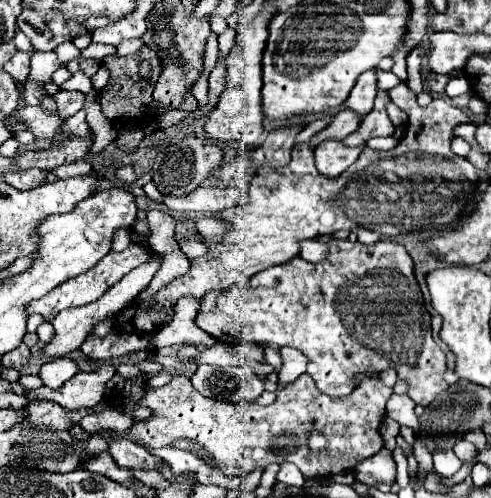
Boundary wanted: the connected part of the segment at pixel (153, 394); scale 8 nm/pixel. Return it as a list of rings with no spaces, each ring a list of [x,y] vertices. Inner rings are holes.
[[[180,374],[162,388],[146,390],[142,404],[152,408],[152,418],[134,422],[134,426],[120,436],[142,442],[148,448],[168,446],[176,438],[190,438],[208,450],[214,458],[214,468],[222,470],[226,476],[246,476],[256,468],[290,460],[300,468],[304,478],[316,478],[322,474],[320,460],[332,460],[332,474],[340,474],[350,472],[356,462],[382,450],[380,424],[386,416],[386,402],[394,394],[392,388],[386,388],[378,380],[364,380],[354,394],[330,398],[328,394],[320,394],[314,386],[314,380],[302,374],[296,382],[278,390],[278,398],[272,406],[258,406],[252,402],[232,404],[204,398],[192,386],[190,378]],[[312,430],[326,434],[328,444],[322,450],[308,448]]]

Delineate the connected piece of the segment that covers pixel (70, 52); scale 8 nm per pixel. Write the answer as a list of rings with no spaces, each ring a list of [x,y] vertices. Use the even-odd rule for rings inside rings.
[[[64,42],[64,44],[60,44],[60,48],[56,48],[56,54],[58,54],[58,60],[62,64],[68,64],[70,60],[80,56],[80,50],[72,42]]]

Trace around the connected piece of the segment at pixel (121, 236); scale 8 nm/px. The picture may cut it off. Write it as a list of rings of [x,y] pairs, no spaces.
[[[120,228],[116,231],[113,238],[112,251],[121,252],[129,246],[131,242],[129,235],[130,229],[131,228]]]

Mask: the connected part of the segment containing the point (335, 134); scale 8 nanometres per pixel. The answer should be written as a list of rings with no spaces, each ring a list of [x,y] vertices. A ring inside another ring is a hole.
[[[342,108],[340,112],[336,112],[336,116],[332,118],[332,122],[316,134],[316,138],[310,142],[312,150],[322,144],[326,138],[334,138],[334,140],[344,140],[348,134],[352,134],[354,130],[358,130],[362,120],[358,120],[358,116],[354,116],[354,112],[348,112],[346,108]]]

